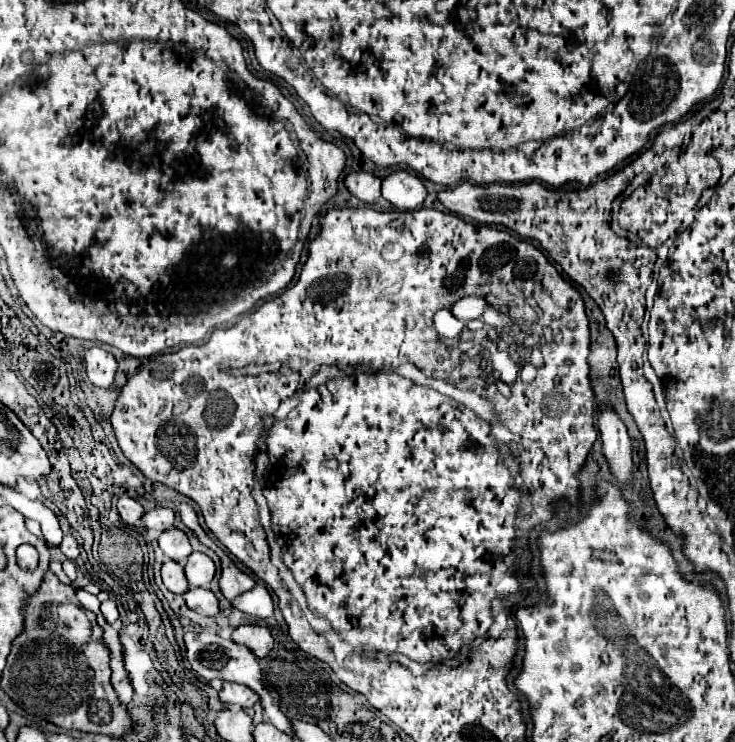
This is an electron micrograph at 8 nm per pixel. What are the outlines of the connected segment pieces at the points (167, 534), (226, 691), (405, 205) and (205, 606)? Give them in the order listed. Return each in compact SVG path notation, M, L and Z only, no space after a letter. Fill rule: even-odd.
M172 527L160 535L160 549L164 551L164 555L174 559L176 563L184 563L188 559L188 555L192 553L188 535L176 527Z
M224 683L220 691L220 701L226 705L240 705L240 707L252 707L260 697L248 689L246 685L238 683Z
M394 171L382 179L382 197L400 211L412 211L426 199L426 187L414 173Z
M190 587L184 593L184 601L196 613L202 613L202 615L216 615L218 613L218 599L210 589Z

